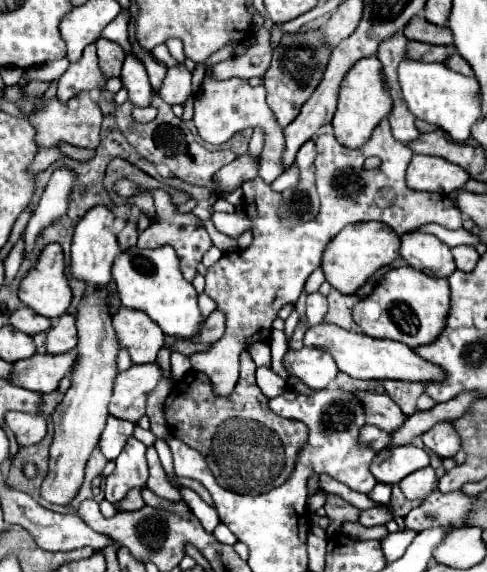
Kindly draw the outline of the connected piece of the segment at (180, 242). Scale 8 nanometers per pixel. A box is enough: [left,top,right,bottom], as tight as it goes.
[138,189,212,281]

